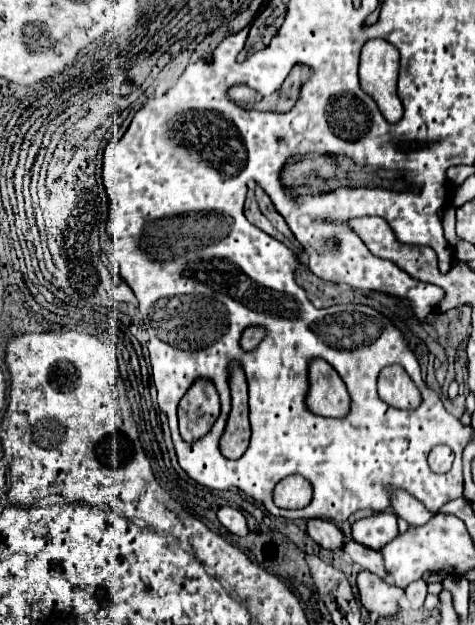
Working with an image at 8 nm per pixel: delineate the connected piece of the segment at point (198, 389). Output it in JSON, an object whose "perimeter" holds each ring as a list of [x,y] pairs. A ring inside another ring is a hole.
{"perimeter":[[[208,379],[196,381],[178,405],[180,435],[188,443],[200,439],[210,431],[210,423],[204,423],[204,395],[208,395],[208,385],[212,385]]]}

